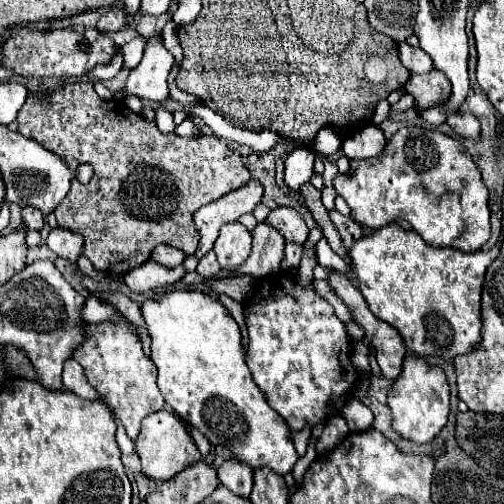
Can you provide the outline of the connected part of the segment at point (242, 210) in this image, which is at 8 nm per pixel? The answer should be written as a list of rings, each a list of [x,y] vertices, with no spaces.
[[[249,180],[245,186],[229,192],[217,202],[201,206],[193,214],[193,222],[199,232],[199,246],[195,256],[201,260],[207,252],[211,252],[213,242],[219,234],[219,226],[227,222],[237,222],[243,214],[253,212],[255,206],[261,202],[261,194],[263,194],[263,186],[255,180]]]

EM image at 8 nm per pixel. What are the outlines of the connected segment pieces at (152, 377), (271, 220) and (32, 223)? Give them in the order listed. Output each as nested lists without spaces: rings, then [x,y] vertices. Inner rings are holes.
[[[89,324],[87,332],[87,342],[79,350],[75,350],[73,358],[83,366],[89,384],[119,416],[127,430],[127,436],[135,440],[141,420],[165,408],[165,400],[157,388],[155,364],[143,354],[139,338],[123,324]]]
[[[289,206],[271,210],[265,222],[269,226],[273,226],[275,230],[279,230],[279,234],[283,234],[283,238],[287,242],[303,244],[309,236],[309,228],[307,228],[303,216],[295,208],[289,208]]]
[[[25,206],[21,210],[21,216],[23,216],[23,224],[27,226],[27,230],[41,230],[43,226],[43,214],[37,210],[37,208],[31,208],[31,206]]]

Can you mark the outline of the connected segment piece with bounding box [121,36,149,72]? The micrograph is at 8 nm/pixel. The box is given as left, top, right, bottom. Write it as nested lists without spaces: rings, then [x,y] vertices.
[[[137,36],[137,38],[133,38],[131,42],[127,42],[125,46],[123,46],[123,68],[125,70],[133,70],[133,68],[137,68],[137,64],[141,62],[141,58],[143,58],[143,50],[145,50],[145,46],[147,46],[147,42],[149,42],[149,38],[145,38],[145,36]]]

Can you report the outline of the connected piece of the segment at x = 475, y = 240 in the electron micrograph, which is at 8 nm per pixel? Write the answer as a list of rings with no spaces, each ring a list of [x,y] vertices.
[[[417,126],[401,128],[387,142],[381,156],[371,160],[351,160],[351,174],[337,176],[333,184],[337,194],[349,204],[351,218],[369,230],[379,230],[393,220],[407,220],[429,246],[451,248],[457,246],[459,240],[461,252],[477,252],[489,240],[489,192],[463,142],[447,134]]]

